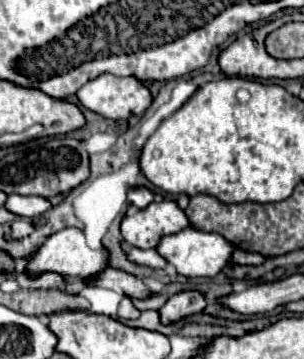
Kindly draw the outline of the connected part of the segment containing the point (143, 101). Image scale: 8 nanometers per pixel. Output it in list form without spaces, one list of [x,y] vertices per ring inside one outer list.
[[[101,74],[99,78],[87,82],[77,92],[77,98],[87,110],[111,120],[139,116],[153,102],[151,90],[145,82],[133,76],[121,78],[115,74]]]

